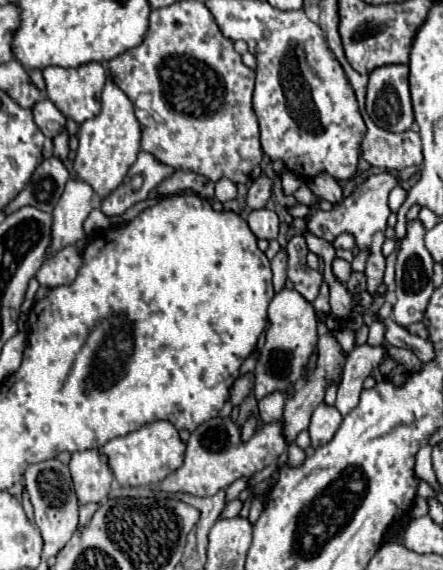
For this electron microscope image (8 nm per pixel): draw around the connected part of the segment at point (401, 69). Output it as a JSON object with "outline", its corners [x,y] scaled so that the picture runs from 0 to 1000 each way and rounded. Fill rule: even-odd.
{"outline":[[[860,114],[833,128],[828,149],[828,198],[860,226],[905,233],[932,216],[932,188],[923,163],[923,118],[919,114]]]}

